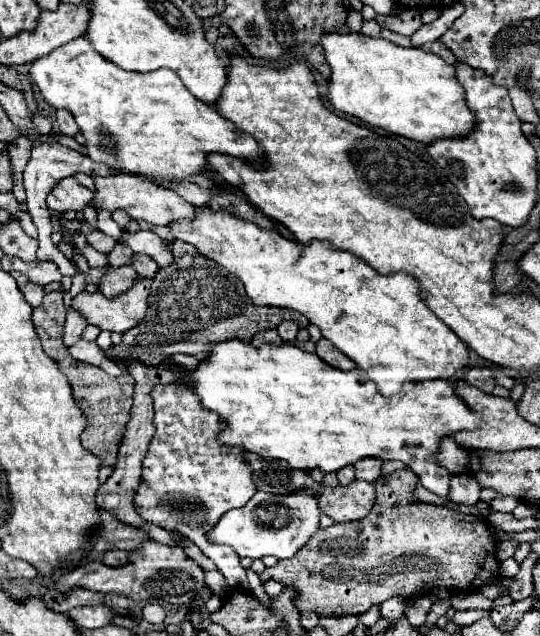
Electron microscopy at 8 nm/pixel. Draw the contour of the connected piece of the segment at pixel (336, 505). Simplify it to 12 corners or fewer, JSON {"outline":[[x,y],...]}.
{"outline":[[372,483],[322,487],[318,507],[336,523],[370,513]]}

